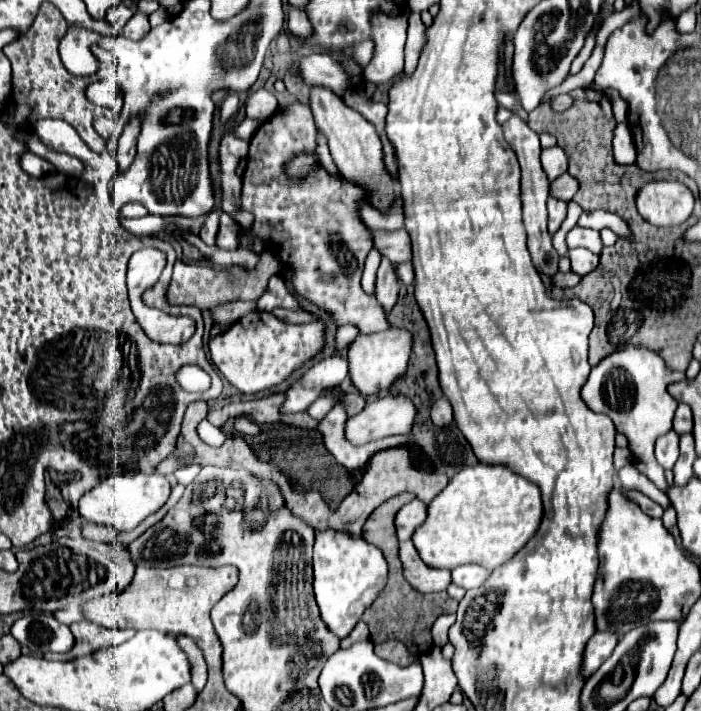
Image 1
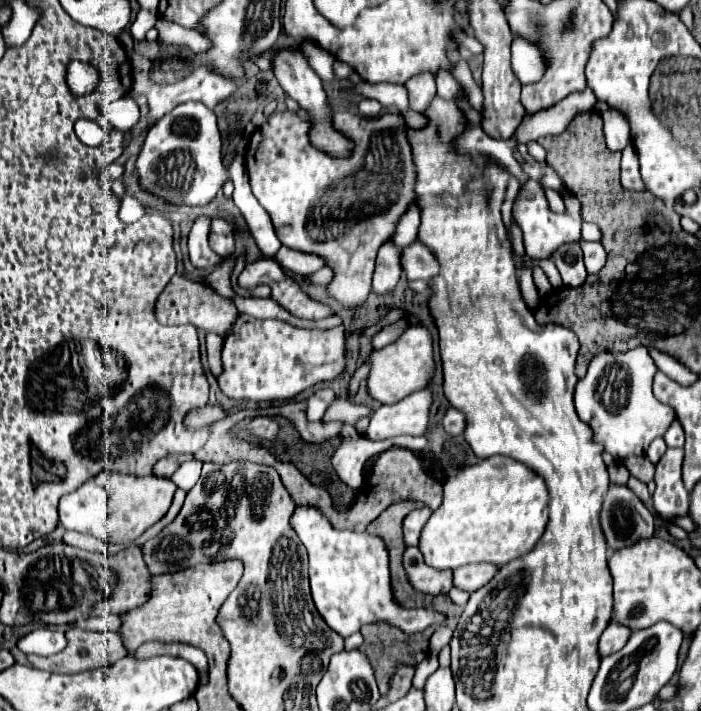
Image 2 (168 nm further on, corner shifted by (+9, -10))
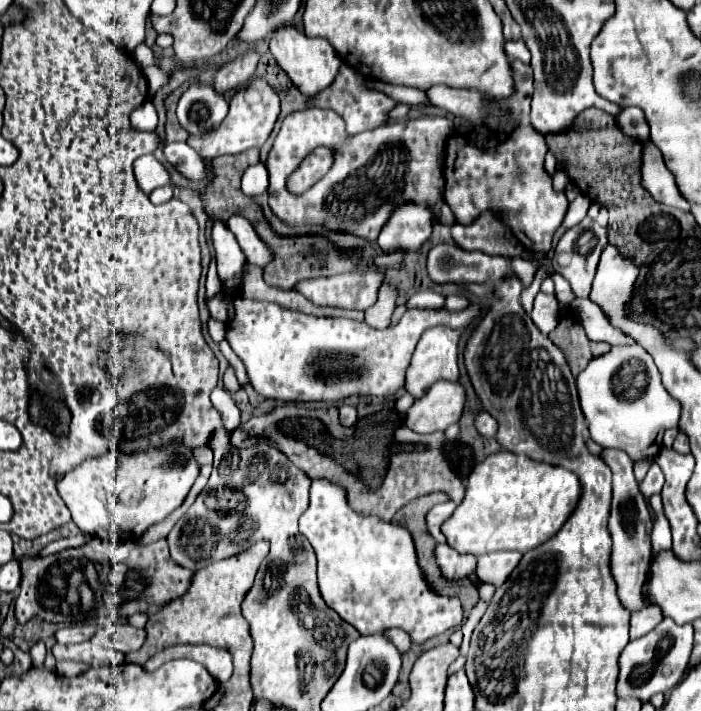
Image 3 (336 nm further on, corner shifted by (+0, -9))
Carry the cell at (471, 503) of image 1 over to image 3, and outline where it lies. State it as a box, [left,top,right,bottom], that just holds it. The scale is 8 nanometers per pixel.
[441,451,579,555]

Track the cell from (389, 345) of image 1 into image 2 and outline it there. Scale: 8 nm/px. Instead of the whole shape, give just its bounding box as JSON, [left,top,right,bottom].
[366,326,436,404]

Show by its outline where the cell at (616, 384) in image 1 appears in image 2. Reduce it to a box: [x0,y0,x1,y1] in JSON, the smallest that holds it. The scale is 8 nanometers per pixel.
[574,346,676,460]

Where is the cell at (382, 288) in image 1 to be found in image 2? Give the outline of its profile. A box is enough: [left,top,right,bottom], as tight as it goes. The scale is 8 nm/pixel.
[372,240,402,294]

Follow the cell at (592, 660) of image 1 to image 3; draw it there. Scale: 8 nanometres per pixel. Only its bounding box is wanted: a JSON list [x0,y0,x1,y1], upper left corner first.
[629,605,663,639]

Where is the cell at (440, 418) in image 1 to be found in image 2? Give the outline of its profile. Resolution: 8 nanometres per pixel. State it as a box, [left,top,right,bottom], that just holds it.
[444,408,466,436]

